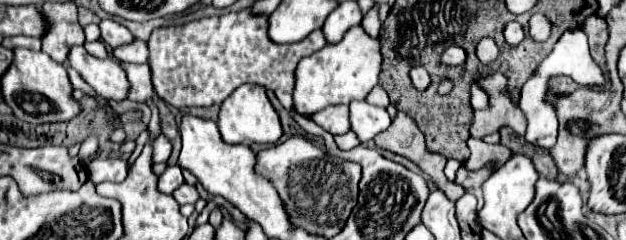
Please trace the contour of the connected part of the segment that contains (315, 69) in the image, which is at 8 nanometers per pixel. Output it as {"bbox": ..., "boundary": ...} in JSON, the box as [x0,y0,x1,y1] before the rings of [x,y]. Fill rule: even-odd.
{"bbox":[295,24,381,114],"boundary":[[[361,24],[349,28],[341,42],[327,44],[315,54],[303,58],[297,66],[295,108],[299,114],[315,114],[327,104],[349,104],[355,98],[365,98],[379,82],[381,74],[381,42],[369,36]]]}

